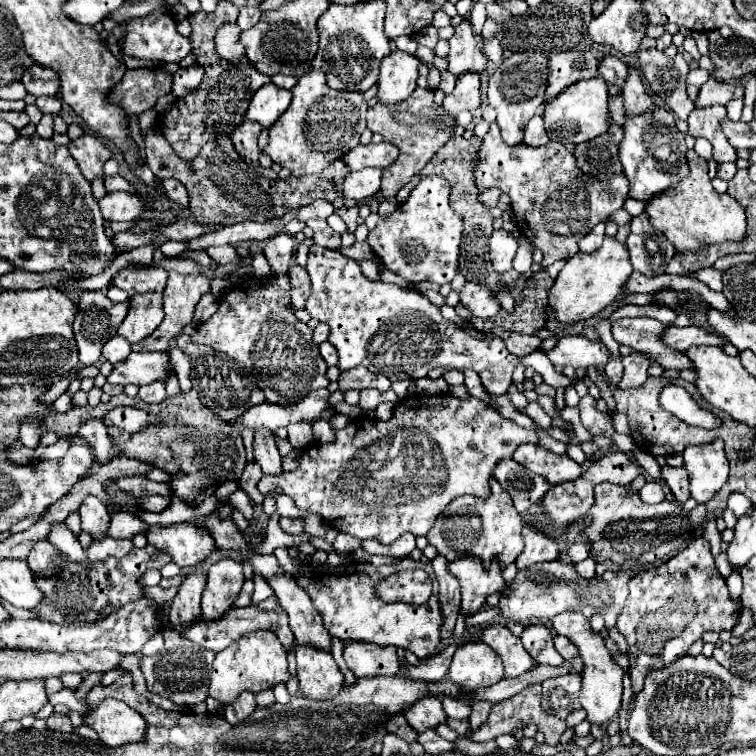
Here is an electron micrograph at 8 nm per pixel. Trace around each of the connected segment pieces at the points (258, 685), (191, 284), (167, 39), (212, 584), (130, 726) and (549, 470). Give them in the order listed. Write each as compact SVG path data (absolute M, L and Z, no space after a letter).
M258 629L248 635L242 635L236 639L230 647L216 653L216 659L212 663L212 675L210 675L210 695L218 699L222 705L228 705L236 701L236 697L242 691L262 691L268 687L274 687L276 683L286 683L290 679L290 671L286 665L286 651L276 639L276 633L270 629Z
M170 271L164 289L164 321L148 339L132 345L132 351L168 351L170 341L192 321L194 307L204 293L210 293L210 279L202 273L180 275Z
M168 9L148 13L146 17L128 19L128 21L124 21L124 27L126 27L126 37L124 37L122 51L126 55L148 59L148 61L156 61L156 63L158 61L164 61L164 63L176 61L176 63L180 63L192 51L190 37L184 37L184 35L178 33L176 19L172 17L172 13Z
M220 559L208 571L208 585L202 595L204 619L218 619L236 601L244 583L242 563L232 559Z
M104 699L100 705L88 709L84 723L92 727L100 735L100 741L108 747L138 743L146 737L144 717L116 699Z
M520 445L514 451L514 459L524 465L526 469L530 469L532 473L538 473L542 477L546 477L552 485L564 483L564 481L574 481L582 475L582 467L570 459L566 453L564 455L556 455L550 449L544 449L540 445Z

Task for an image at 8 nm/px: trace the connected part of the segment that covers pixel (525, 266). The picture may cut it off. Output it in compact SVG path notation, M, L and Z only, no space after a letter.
M522 243L518 247L518 253L514 257L514 269L518 273L528 273L532 265L532 245L530 243Z

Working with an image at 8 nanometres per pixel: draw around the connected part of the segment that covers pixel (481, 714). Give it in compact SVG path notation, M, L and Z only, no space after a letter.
M478 701L478 703L474 703L474 705L472 705L472 715L468 717L470 729L480 727L480 725L482 725L482 723L488 719L490 707L492 707L492 703L488 703L488 701Z

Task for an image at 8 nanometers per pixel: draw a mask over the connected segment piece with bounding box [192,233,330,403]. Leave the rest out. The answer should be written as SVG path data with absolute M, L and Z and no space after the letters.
M288 233L268 239L264 255L270 263L270 275L264 279L252 277L248 289L246 285L234 285L238 291L232 289L232 293L228 291L218 301L218 311L196 327L192 343L210 345L234 361L244 363L256 377L268 403L298 403L304 395L330 385L326 377L328 365L312 341L314 331L298 321L290 309L288 269L294 257L294 239Z

